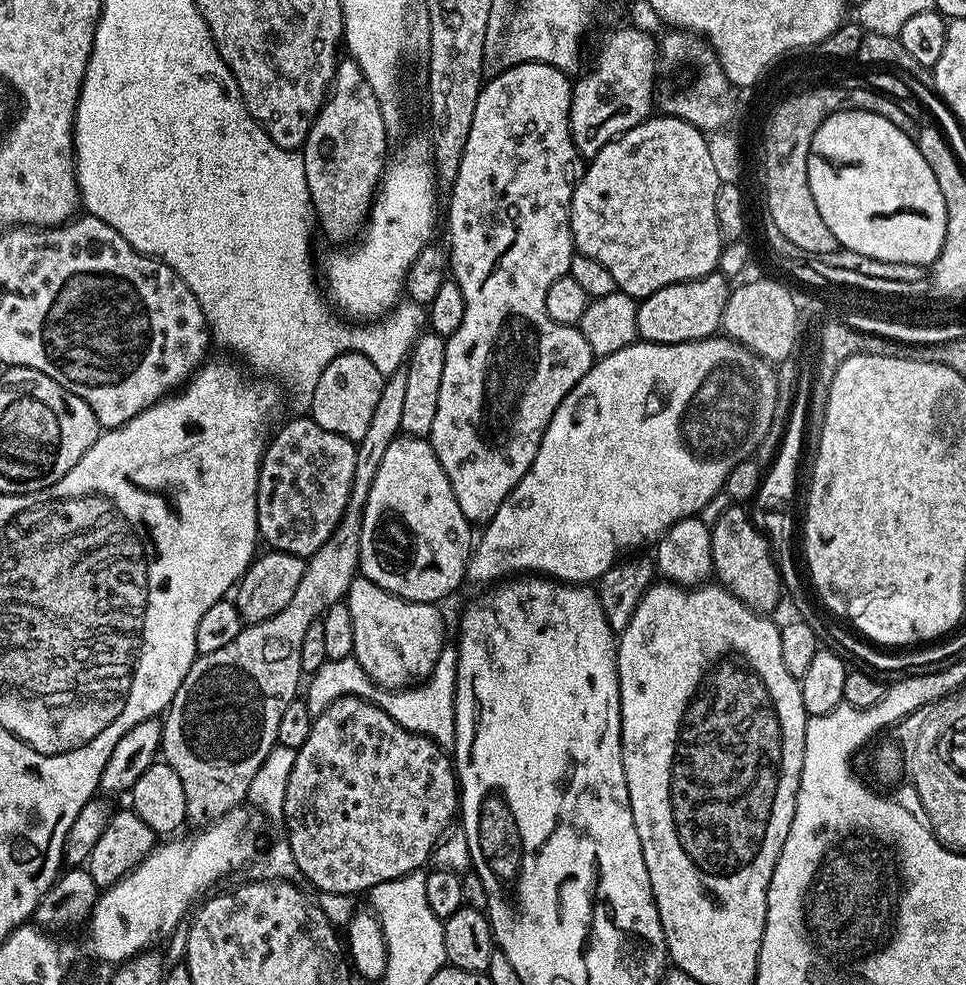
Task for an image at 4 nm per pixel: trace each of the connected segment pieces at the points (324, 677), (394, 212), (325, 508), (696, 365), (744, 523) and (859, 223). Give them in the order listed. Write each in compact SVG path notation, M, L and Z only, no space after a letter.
M446 646L440 651L438 662L434 666L434 670L429 674L427 680L411 687L398 688L389 690L380 688L366 674L366 670L362 670L362 666L356 660L355 656L350 655L341 660L327 660L317 672L311 673L309 682L306 684L306 692L308 688L308 696L306 695L306 703L308 709L314 714L325 712L328 707L343 696L360 696L363 700L370 700L377 704L382 710L386 710L386 714L390 714L390 718L394 718L394 722L398 722L398 726L402 726L411 732L417 732L419 736L430 738L435 744L439 744L441 748L448 750L455 745L456 742L456 663L458 662L458 654L456 648Z
M427 139L408 140L400 149L387 161L384 169L384 176L380 180L380 187L376 190L376 199L372 201L372 211L368 213L368 219L362 229L362 235L358 242L349 252L332 252L324 260L324 268L322 264L322 276L328 279L328 288L326 284L326 296L330 301L331 307L337 313L343 314L349 321L352 322L371 322L380 319L381 316L387 316L397 304L401 303L402 293L404 292L404 279L410 270L410 266L422 249L433 239L432 231L436 228L436 194L438 195L438 187L436 182L435 166L433 164L433 154Z
M311 418L296 419L300 420L292 420L280 429L277 427L267 441L264 457L260 460L256 509L259 539L263 543L265 540L269 549L307 558L313 556L334 534L338 522L344 517L354 482L356 444L338 434L330 434L330 430L322 430L322 426L318 426Z
M723 334L681 344L637 342L609 356L599 357L589 372L577 382L574 390L570 390L570 394L562 398L558 410L554 410L554 418L550 418L550 426L546 426L546 434L542 434L542 442L530 470L526 470L518 486L514 486L502 506L498 506L494 518L483 525L481 532L484 533L481 536L479 533L468 558L467 579L476 584L488 584L484 586L495 585L517 574L539 574L573 586L599 581L600 576L606 574L606 570L610 570L613 564L627 553L624 552L627 548L636 548L647 540L659 541L668 528L674 526L674 522L697 515L704 509L706 502L721 495L726 478L730 478L730 470L734 470L734 466L755 453L771 424L777 419L778 398L776 368L755 352L751 352L736 340L729 340Z
M729 506L726 511L718 518L718 522L710 525L712 537L710 538L710 554L712 555L712 571L715 579L723 587L727 588L742 602L746 602L758 612L765 614L771 613L772 607L780 600L782 596L782 581L780 579L780 570L776 566L773 549L770 547L770 541L763 531L754 523L753 517L748 516L744 506Z
M846 109L830 114L826 118L826 122L822 122L822 126L818 126L818 130L814 134L814 142L808 160L808 174L810 192L813 194L818 214L834 234L837 245L841 249L857 251L869 259L878 259L882 262L902 262L921 266L931 266L938 258L943 240L946 238L946 203L942 198L941 187L938 186L934 172L920 153L917 141L911 135L900 130L898 126L894 126L892 121L887 121L886 118L879 117L876 113L863 112L860 109Z

